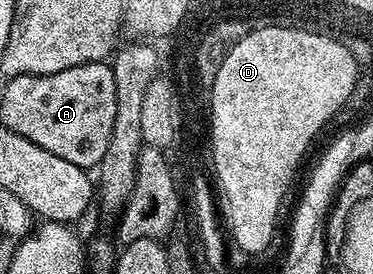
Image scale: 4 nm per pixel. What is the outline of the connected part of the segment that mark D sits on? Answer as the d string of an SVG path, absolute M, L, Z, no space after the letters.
M253 27L249 34L239 38L239 40L228 47L228 53L222 59L222 65L215 75L212 100L212 116L211 116L211 134L213 146L213 171L215 174L215 185L219 190L219 213L226 221L229 220L229 229L227 225L227 233L233 241L245 253L261 253L268 247L272 241L275 241L278 222L274 221L273 213L282 206L282 189L284 182L289 181L292 177L298 176L301 163L306 160L310 149L305 146L305 141L316 139L313 129L321 129L321 121L325 121L325 117L329 117L329 113L333 113L333 109L337 109L337 105L341 105L341 97L349 93L349 89L353 86L353 61L349 61L349 53L345 53L345 49L341 49L341 45L333 45L333 41L325 41L325 37L312 37L309 33L298 33L297 30L276 29L272 27Z

